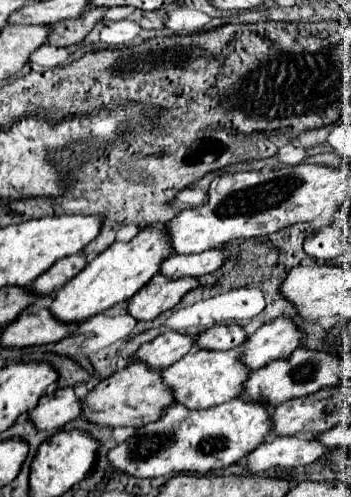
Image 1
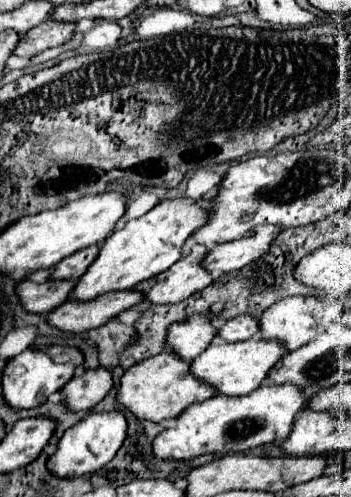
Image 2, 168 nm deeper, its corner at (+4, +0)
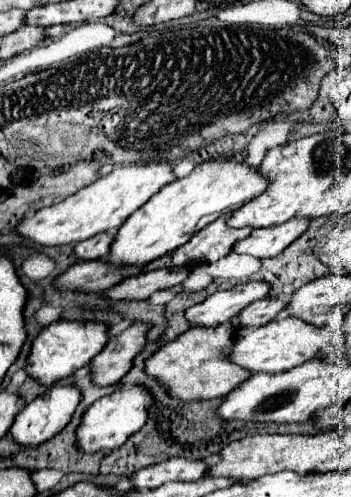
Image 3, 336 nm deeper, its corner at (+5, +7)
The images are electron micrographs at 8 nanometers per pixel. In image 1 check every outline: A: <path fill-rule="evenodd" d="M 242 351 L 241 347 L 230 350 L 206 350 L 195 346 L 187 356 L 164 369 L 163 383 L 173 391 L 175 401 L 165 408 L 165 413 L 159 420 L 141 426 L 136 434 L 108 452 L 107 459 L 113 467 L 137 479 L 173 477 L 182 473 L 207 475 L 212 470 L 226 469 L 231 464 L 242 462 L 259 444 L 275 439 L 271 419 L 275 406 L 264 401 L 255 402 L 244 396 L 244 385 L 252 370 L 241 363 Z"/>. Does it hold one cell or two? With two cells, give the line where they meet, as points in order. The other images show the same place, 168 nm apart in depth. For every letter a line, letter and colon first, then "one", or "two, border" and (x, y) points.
A: two, border (243, 396), (241, 395), (216, 405), (198, 409), (192, 409), (183, 403), (174, 401)

